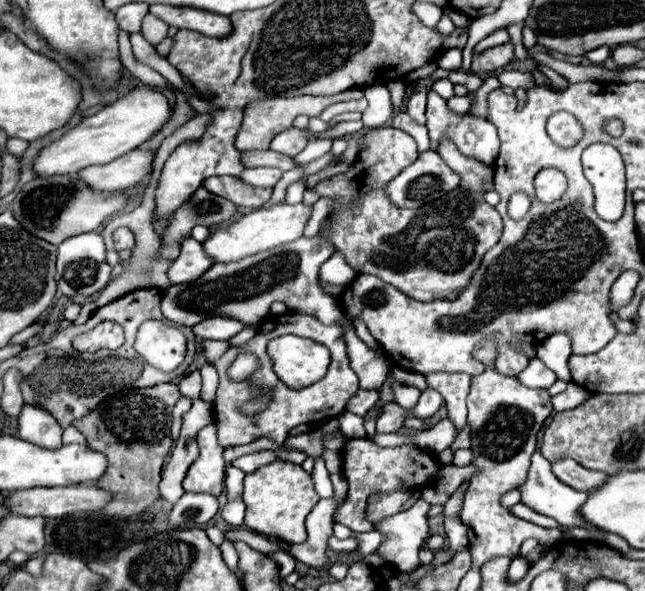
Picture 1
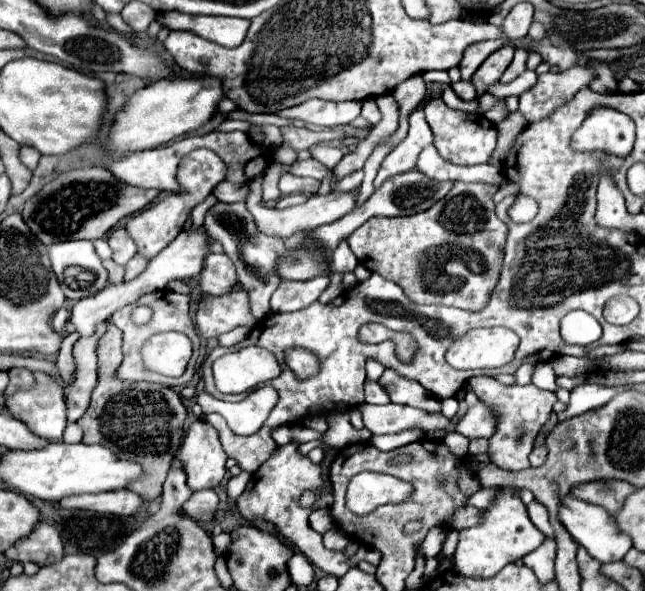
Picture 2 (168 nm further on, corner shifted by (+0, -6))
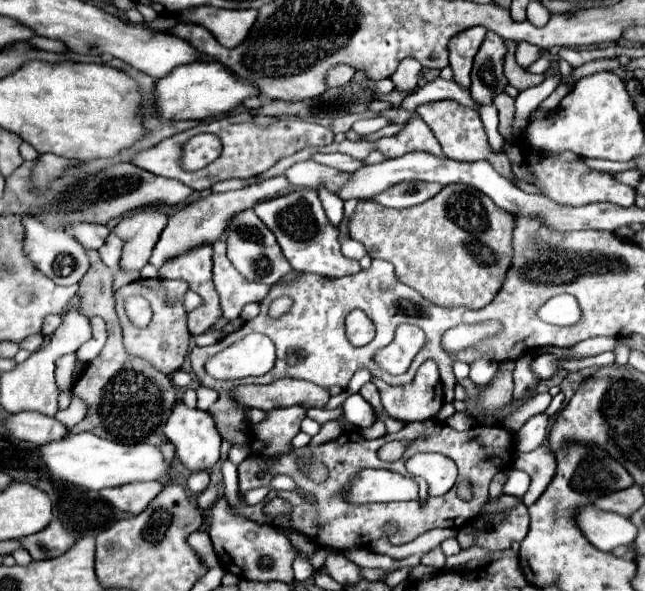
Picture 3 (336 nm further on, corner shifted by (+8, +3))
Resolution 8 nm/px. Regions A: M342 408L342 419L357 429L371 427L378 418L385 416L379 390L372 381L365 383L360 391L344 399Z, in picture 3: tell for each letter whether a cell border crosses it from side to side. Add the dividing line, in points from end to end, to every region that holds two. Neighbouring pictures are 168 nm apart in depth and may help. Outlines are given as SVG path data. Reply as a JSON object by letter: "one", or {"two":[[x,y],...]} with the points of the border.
{"A":{"two":[[358,391],[371,405],[378,417]]}}

